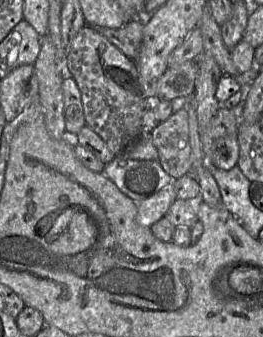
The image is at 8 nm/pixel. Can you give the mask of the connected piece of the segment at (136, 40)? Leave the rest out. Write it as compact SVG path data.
M133 20L119 29L94 27L128 58L135 60L142 45L144 21Z

